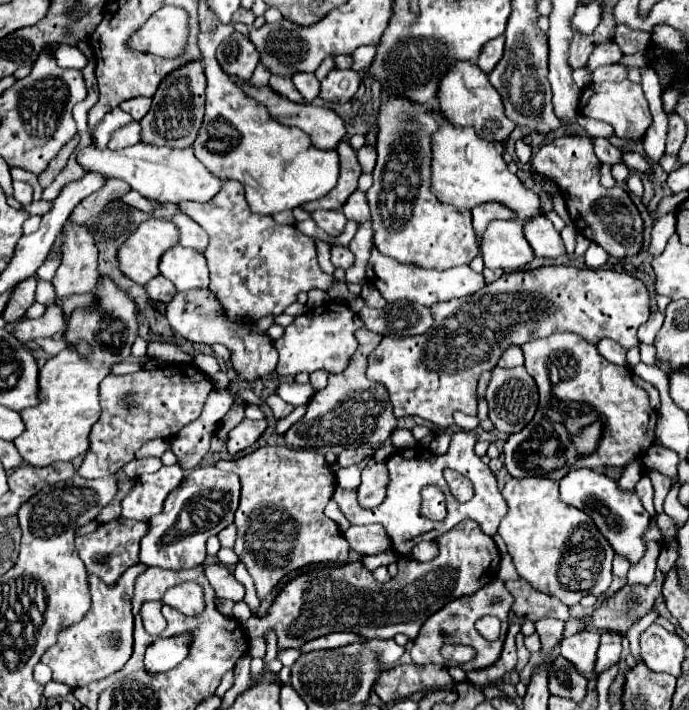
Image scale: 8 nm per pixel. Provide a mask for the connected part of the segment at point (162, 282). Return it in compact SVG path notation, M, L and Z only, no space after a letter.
M156 276L152 278L148 284L146 284L146 290L148 290L148 296L154 298L154 300L160 300L160 302L170 302L176 294L176 288L170 280L166 280L164 276Z

